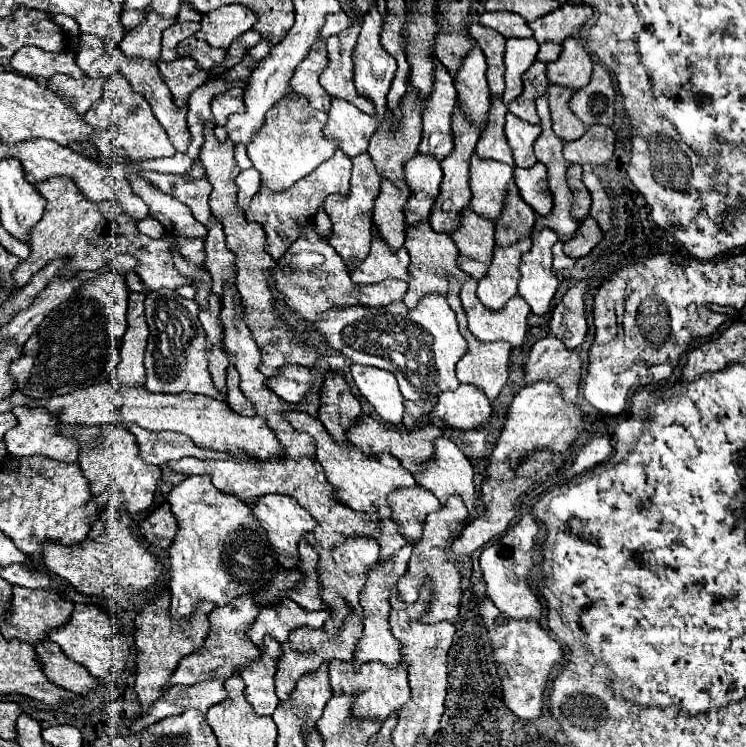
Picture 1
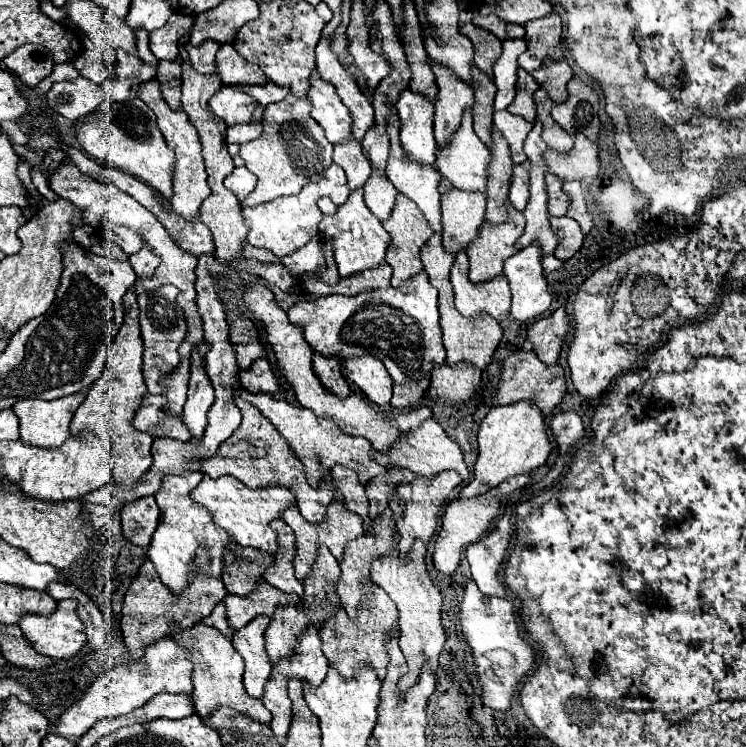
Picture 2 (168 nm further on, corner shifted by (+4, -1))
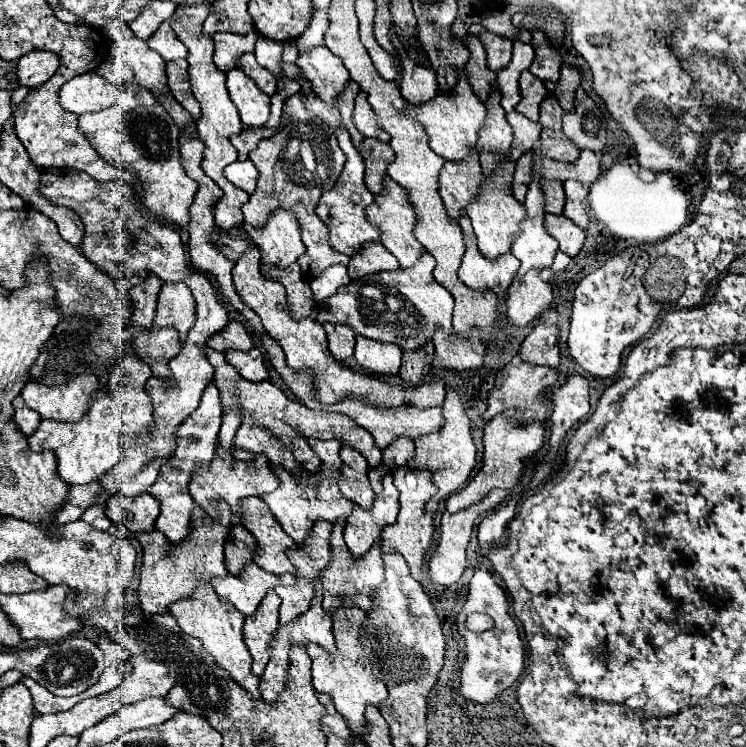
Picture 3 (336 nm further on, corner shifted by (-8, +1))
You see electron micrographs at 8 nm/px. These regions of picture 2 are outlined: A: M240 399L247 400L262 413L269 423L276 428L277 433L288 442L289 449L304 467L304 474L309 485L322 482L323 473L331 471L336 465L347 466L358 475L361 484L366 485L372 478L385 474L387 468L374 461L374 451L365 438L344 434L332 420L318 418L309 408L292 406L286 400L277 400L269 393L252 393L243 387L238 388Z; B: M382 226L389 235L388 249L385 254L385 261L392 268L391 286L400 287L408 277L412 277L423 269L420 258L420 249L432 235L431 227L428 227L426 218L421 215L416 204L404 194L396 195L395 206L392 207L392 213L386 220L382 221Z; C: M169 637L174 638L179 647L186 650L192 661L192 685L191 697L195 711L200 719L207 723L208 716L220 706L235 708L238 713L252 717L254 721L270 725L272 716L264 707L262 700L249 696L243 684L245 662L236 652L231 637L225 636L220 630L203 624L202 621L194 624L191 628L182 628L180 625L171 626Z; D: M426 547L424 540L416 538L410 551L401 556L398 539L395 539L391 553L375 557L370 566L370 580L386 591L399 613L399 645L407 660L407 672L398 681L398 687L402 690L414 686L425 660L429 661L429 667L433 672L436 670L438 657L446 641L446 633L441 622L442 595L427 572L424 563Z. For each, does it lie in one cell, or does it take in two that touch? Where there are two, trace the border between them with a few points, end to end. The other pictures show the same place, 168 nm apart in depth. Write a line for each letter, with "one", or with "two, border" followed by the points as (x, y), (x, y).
A: one
B: one
C: one
D: one

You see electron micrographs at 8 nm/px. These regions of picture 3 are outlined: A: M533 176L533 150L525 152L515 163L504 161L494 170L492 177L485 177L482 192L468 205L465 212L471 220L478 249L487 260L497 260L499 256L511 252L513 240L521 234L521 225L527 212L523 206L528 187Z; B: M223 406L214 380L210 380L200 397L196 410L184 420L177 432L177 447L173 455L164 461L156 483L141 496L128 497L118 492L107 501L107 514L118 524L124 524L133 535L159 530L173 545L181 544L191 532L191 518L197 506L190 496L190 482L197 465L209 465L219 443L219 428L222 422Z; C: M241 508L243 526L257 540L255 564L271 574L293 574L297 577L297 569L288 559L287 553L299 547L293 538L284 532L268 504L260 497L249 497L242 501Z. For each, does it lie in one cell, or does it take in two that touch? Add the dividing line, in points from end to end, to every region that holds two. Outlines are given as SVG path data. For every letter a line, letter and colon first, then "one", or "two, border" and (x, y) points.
A: two, border (515, 163), (511, 190), (512, 194), (522, 203)
B: two, border (146, 493), (151, 493), (159, 501), (160, 511), (154, 523), (155, 528)
C: one

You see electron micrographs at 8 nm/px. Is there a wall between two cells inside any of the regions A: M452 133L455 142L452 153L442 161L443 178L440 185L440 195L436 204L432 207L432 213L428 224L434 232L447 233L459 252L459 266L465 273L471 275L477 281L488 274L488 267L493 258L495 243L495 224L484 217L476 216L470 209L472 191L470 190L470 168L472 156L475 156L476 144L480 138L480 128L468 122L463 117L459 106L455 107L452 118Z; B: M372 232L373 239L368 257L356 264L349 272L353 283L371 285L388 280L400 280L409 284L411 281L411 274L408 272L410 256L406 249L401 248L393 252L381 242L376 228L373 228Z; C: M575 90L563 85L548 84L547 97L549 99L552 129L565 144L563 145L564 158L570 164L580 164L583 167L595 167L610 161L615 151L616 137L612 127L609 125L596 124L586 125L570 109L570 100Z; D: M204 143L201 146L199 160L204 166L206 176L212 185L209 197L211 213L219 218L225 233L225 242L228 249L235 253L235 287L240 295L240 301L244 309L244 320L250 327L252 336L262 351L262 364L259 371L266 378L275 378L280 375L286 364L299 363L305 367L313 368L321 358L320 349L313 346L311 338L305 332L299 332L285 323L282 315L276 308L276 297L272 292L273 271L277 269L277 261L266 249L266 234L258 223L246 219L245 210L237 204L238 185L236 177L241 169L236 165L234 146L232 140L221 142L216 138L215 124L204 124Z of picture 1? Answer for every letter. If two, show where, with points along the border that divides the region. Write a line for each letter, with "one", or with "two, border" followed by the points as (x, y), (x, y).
A: two, border (468, 207), (460, 215), (459, 227), (450, 235)
B: one
C: two, border (589, 126), (577, 138), (565, 142)
D: one

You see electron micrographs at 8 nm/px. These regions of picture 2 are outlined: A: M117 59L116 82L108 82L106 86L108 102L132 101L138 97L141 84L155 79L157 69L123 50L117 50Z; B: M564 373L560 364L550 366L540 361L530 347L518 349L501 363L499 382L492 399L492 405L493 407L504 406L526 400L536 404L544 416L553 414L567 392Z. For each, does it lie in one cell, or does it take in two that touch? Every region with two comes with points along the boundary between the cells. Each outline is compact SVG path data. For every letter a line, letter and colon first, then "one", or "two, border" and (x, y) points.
A: one
B: one

